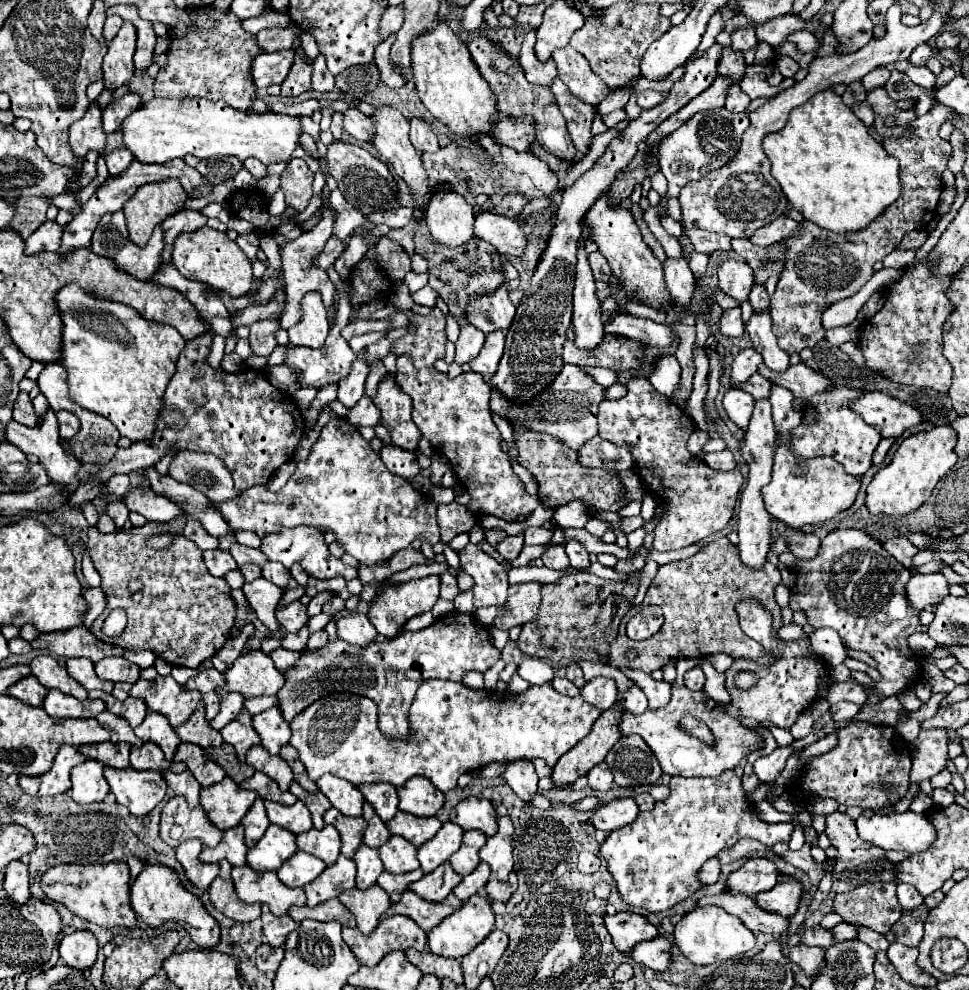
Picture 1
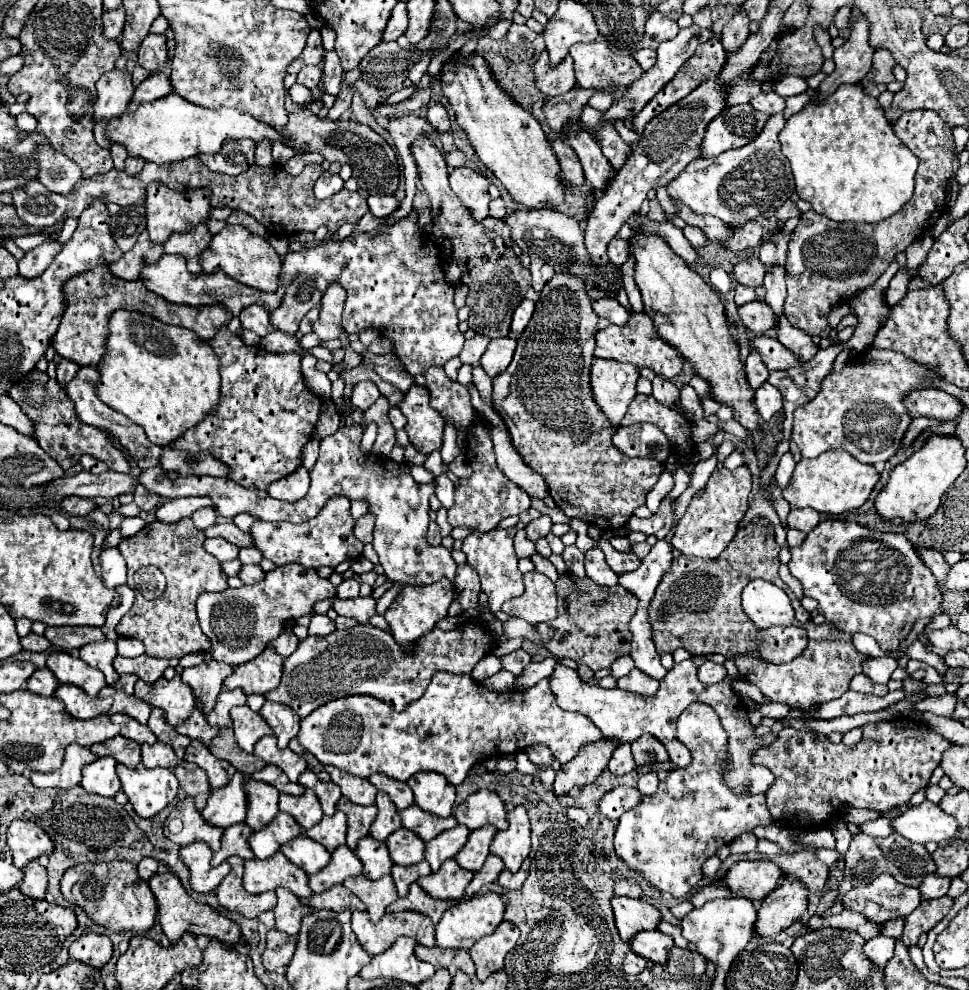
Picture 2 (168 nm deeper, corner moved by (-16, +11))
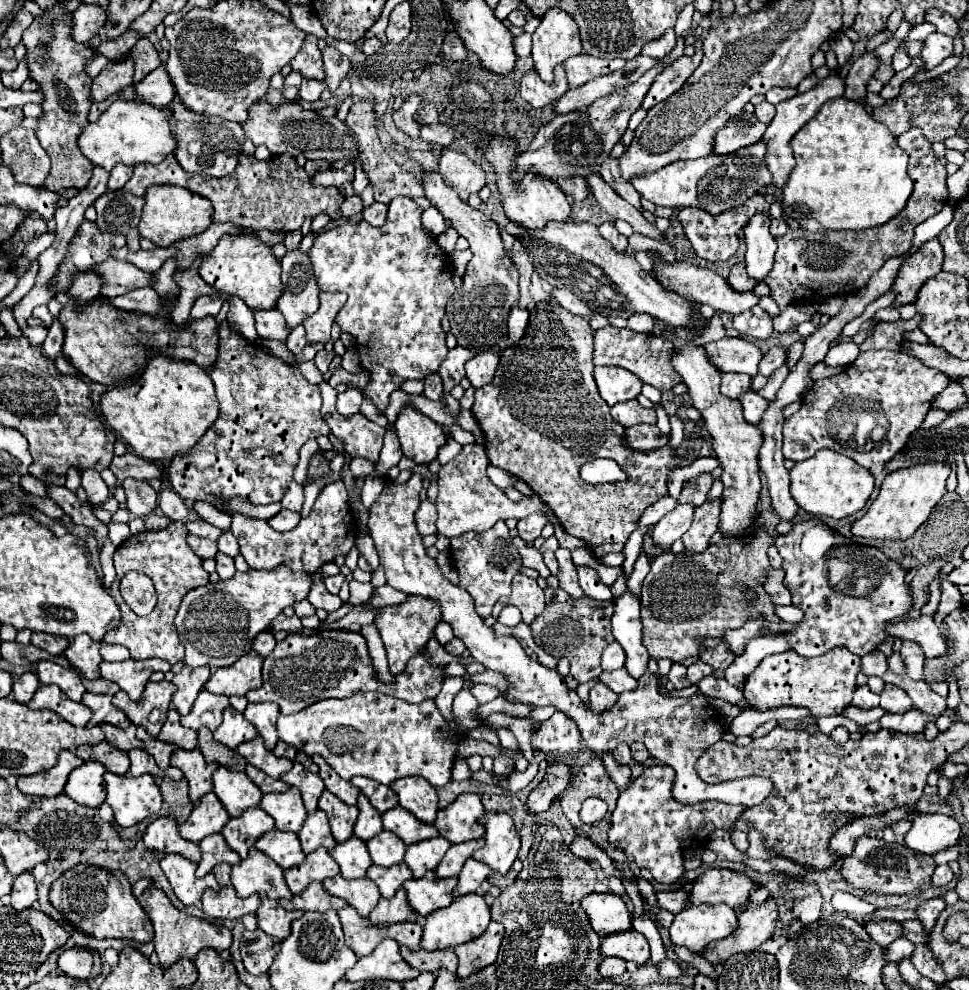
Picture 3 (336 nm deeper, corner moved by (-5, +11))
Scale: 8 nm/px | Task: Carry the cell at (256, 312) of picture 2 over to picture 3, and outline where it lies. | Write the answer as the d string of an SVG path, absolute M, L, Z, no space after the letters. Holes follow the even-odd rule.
M277 308L257 310L253 312L253 318L255 318L255 330L261 338L285 342L289 328L285 328L285 322L281 320L281 312L277 312Z

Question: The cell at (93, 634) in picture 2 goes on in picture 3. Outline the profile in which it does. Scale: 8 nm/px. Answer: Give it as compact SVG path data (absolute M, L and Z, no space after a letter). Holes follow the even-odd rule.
M33 632L33 644L51 652L53 656L59 656L69 646L69 640L63 638L63 636L49 636L49 634L43 634L43 632Z

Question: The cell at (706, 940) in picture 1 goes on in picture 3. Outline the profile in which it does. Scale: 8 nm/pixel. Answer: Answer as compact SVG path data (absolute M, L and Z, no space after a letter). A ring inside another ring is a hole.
M691 904L675 916L669 932L675 944L687 946L691 952L703 954L711 942L729 936L735 928L737 928L737 914L731 906Z

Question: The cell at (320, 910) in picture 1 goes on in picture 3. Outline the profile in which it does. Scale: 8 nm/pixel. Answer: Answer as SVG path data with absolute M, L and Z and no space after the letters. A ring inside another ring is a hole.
M321 882L309 884L309 888L305 888L305 892L297 894L291 900L281 900L281 904L283 904L285 910L303 910L303 912L305 910L321 910L321 912L325 912L325 910L331 910L331 908L339 910L339 908L347 906L345 900L341 900L337 896L331 896L323 888Z

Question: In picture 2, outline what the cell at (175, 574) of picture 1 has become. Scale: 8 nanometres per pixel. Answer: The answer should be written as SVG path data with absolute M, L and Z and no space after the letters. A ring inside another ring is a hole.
M190 518L176 524L154 522L144 526L136 536L124 538L118 546L128 566L128 586L134 588L132 576L142 566L156 566L166 574L168 588L156 600L146 600L136 592L136 602L116 626L118 636L136 638L144 644L146 654L154 658L182 658L194 652L208 652L210 640L202 634L196 618L196 598L202 592L222 592L228 588L226 574L220 570L220 562L204 550L204 532L198 530Z

